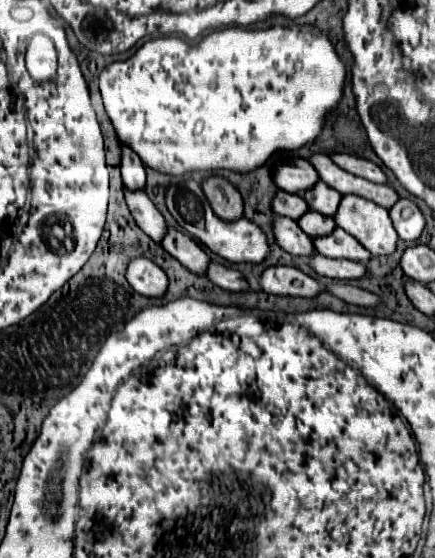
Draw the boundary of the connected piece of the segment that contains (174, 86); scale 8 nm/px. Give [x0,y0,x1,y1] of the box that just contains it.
[100,25,346,176]

